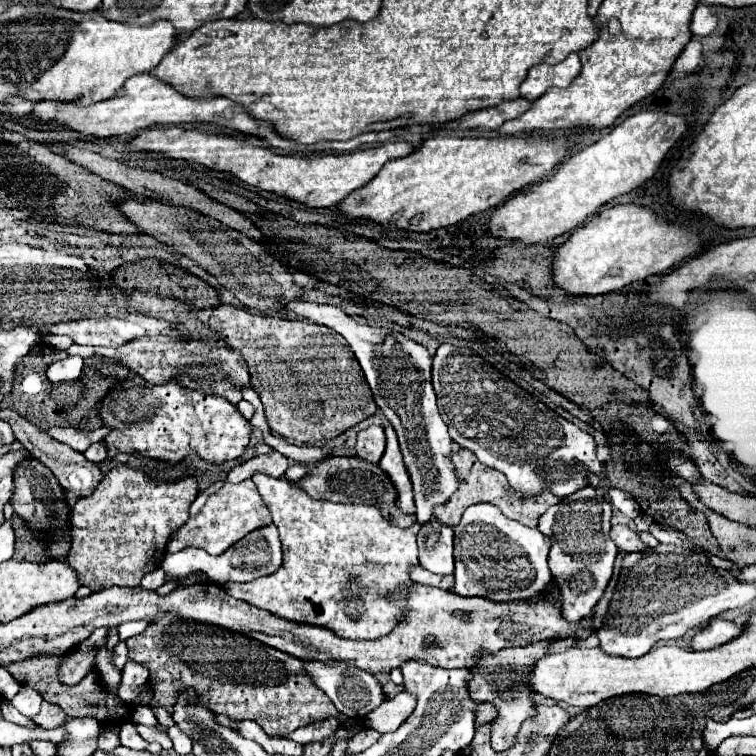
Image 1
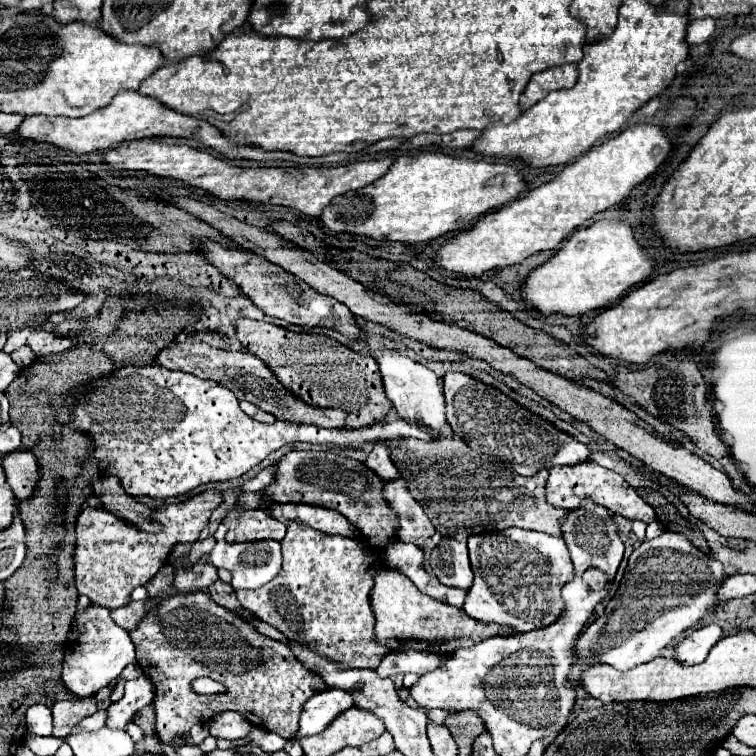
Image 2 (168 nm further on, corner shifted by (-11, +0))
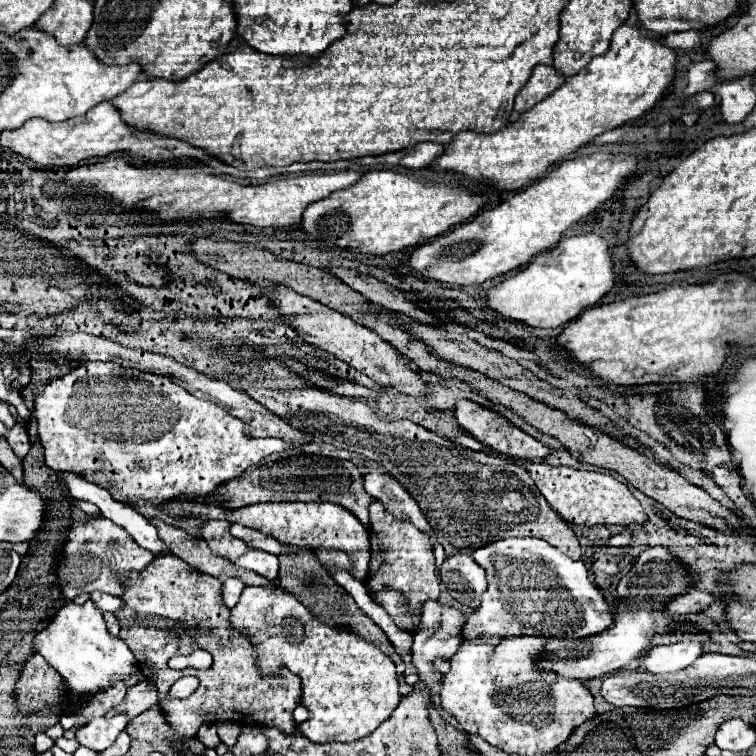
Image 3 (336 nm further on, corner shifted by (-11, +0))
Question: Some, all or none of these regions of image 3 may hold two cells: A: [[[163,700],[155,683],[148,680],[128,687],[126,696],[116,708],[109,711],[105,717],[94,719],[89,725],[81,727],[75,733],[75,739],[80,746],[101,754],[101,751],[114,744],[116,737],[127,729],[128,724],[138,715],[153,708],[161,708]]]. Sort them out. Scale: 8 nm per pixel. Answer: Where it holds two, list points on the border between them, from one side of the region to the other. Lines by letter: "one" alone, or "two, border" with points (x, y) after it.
A: two, border (104, 717), (123, 713), (126, 716), (127, 724)

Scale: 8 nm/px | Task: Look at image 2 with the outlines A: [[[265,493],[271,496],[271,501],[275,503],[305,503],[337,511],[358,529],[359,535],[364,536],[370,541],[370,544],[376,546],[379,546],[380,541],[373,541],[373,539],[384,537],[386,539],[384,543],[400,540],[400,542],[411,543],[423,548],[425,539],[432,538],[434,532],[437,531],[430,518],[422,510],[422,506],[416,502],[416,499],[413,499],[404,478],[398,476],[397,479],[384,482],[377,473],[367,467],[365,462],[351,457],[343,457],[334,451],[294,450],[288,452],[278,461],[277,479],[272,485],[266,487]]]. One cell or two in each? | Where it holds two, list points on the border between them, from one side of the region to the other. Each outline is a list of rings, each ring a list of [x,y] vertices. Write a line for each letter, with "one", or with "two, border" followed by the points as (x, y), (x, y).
A: two, border (385, 482), (382, 494), (396, 514), (397, 539)

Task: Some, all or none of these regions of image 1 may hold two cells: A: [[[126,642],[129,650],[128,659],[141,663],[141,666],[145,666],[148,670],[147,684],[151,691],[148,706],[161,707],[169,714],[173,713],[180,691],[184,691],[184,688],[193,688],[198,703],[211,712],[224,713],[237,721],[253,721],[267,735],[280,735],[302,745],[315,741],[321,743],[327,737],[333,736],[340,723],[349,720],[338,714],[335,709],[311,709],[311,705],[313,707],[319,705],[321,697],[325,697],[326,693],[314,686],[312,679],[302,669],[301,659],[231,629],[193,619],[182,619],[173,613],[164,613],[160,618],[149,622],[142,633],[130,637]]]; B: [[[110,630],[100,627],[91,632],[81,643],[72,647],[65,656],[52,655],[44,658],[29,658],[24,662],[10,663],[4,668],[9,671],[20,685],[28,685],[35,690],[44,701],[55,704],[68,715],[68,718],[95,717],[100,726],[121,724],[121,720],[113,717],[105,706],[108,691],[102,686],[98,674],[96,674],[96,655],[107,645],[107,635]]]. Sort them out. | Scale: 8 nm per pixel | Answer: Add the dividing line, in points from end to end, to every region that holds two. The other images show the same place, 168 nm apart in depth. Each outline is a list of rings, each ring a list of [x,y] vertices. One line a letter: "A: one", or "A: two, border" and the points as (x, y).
A: two, border (341, 722), (335, 717), (329, 716), (326, 719), (305, 724), (283, 736)
B: two, border (65, 656), (56, 670), (57, 678), (65, 685), (75, 685), (90, 671), (95, 672)

